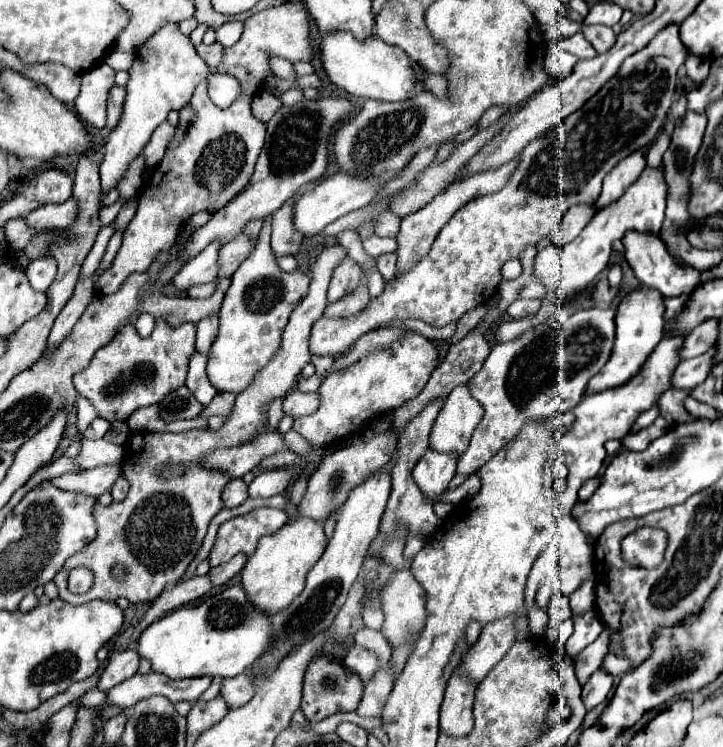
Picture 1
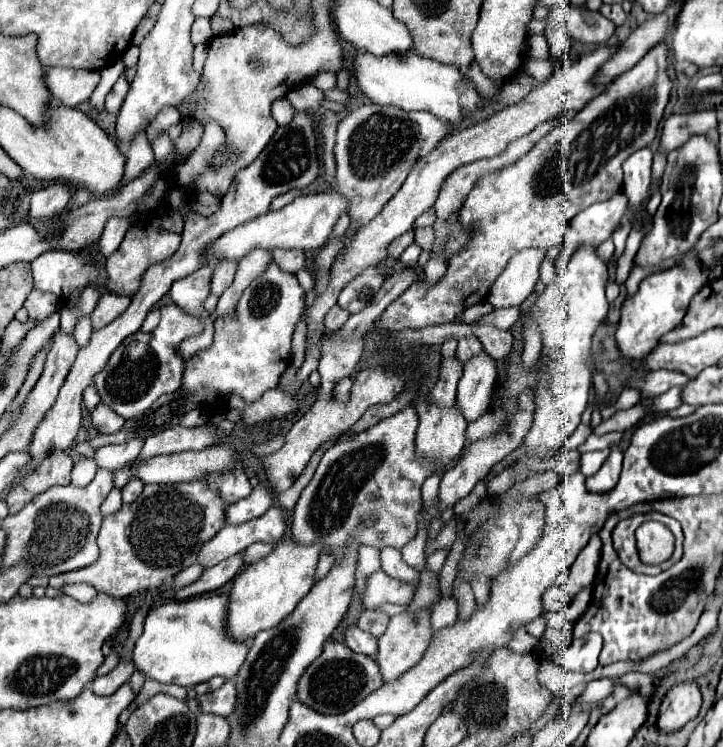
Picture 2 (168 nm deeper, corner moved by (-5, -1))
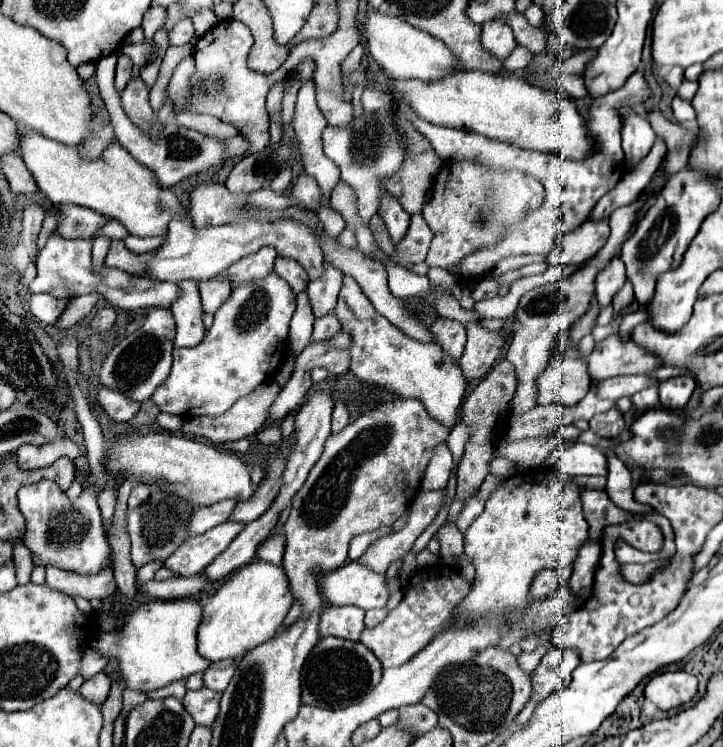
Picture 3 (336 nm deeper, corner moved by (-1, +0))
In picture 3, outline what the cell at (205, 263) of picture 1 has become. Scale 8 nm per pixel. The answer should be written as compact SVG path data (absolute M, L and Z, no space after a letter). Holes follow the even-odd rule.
M183 281L183 285L179 285L179 301L171 305L171 311L177 323L175 347L199 345L199 341L205 337L205 327L197 281Z

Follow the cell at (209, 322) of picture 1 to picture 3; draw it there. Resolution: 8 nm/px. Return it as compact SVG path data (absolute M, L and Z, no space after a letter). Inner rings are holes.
M263 247L257 253L247 255L241 261L237 261L235 265L231 265L231 269L227 269L227 277L229 277L231 285L237 287L241 283L267 277L273 271L275 255L277 255L277 251L273 247Z

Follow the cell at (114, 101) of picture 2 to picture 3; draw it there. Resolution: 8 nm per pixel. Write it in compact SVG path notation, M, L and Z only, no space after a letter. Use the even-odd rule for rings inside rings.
M121 55L117 61L117 71L115 71L115 91L121 93L129 79L131 79L131 59Z

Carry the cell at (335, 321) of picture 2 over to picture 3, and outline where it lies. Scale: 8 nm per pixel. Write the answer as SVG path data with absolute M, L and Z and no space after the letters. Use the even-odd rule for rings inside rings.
M327 313L327 315L323 315L323 317L319 317L315 321L313 341L321 341L321 339L327 339L327 337L333 337L339 329L341 329L341 323L335 317L335 313Z

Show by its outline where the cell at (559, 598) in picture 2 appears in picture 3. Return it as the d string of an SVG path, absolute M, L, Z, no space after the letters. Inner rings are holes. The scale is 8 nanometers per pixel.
M545 569L545 571L541 571L541 573L533 579L533 585L531 585L529 595L531 595L533 601L541 601L543 597L549 597L553 591L557 591L559 585L561 585L561 581L559 581L559 577L555 575L555 571Z

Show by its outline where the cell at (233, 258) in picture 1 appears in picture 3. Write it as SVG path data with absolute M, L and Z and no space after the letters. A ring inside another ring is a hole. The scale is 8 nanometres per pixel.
M221 273L211 281L199 281L199 293L203 301L203 311L215 313L221 307L221 303L225 303L227 297L231 295L231 285L227 277Z

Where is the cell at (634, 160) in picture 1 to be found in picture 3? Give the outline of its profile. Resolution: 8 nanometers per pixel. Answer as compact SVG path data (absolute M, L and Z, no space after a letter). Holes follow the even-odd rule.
M587 219L579 229L561 235L551 253L547 255L549 265L571 265L589 259L599 253L609 237L609 219Z

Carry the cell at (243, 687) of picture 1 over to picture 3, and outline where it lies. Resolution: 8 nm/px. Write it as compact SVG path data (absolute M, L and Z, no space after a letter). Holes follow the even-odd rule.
M201 687L197 691L187 691L187 695L183 697L183 705L197 725L211 727L219 713L219 697L221 693Z

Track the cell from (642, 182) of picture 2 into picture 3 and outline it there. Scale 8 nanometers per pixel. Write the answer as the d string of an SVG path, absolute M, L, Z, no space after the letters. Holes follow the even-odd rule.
M623 109L623 153L627 163L641 161L653 147L657 135L653 135L653 129L645 117L639 117L631 109Z

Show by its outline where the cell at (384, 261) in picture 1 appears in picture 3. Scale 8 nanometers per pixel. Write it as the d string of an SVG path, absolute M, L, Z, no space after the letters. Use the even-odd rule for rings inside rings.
M383 193L383 197L381 197L381 209L379 211L383 211L383 215L385 215L383 219L385 219L387 231L391 235L391 241L393 243L403 241L411 217L403 211L403 207L399 205L399 201L391 199L389 193Z

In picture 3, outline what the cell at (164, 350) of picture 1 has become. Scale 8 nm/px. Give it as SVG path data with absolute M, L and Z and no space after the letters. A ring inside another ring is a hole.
M159 307L149 309L143 327L135 331L133 335L123 337L103 361L101 371L99 371L101 385L123 393L131 401L141 403L149 399L171 371L173 339L175 339L175 321L173 321L171 309L159 309ZM131 341L135 347L131 347Z

